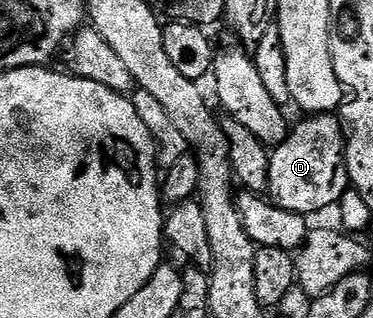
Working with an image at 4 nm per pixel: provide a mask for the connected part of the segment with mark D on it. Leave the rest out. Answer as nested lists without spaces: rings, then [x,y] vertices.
[[[335,113],[314,114],[291,127],[288,138],[271,151],[269,160],[269,193],[271,201],[286,208],[286,212],[313,216],[319,210],[328,210],[339,203],[340,198],[350,189],[348,180],[348,142],[344,138],[343,125]]]

